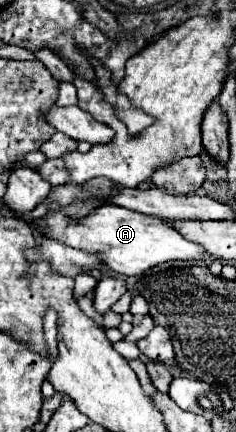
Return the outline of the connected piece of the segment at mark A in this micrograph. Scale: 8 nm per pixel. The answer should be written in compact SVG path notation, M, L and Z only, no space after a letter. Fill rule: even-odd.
M105 203L95 209L95 213L87 213L83 221L71 221L65 213L47 213L39 221L35 221L35 229L43 229L47 237L55 237L55 241L63 241L63 245L71 245L75 249L83 249L87 253L99 253L101 263L119 275L141 275L147 269L165 263L165 261L203 261L205 249L181 237L173 227L163 223L157 217L149 217L125 207L117 207Z

